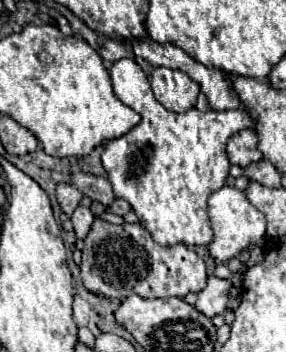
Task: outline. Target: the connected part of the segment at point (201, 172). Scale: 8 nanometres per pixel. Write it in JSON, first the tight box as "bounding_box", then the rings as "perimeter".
{"bounding_box":[102,58,254,246],"perimeter":[[[122,58],[110,68],[114,94],[134,108],[142,120],[124,136],[110,140],[102,152],[116,198],[130,202],[132,210],[160,246],[206,246],[212,240],[208,220],[208,196],[226,184],[230,162],[226,142],[240,130],[254,128],[248,110],[200,112],[196,108],[174,114],[168,112],[152,94],[144,70],[132,60]]]}

